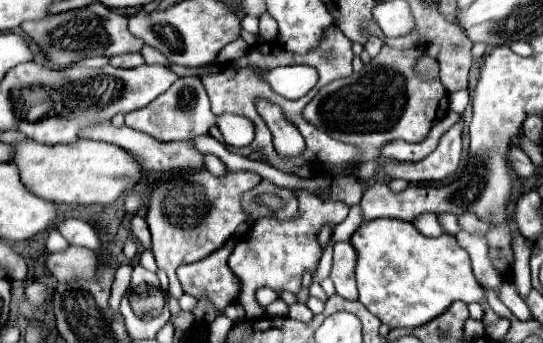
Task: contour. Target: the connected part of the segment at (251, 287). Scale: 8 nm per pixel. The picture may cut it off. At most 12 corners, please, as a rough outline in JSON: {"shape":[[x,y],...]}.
{"shape":[[300,190],[300,216],[258,220],[228,262],[248,320],[258,288],[300,292],[316,272],[316,232],[348,206]]}

